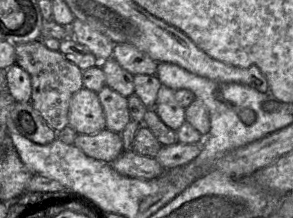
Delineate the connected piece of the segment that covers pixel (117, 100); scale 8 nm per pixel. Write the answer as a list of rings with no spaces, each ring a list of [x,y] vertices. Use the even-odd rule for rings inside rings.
[[[107,85],[97,95],[105,114],[106,129],[121,134],[130,121],[127,98]]]

